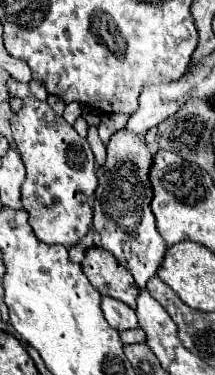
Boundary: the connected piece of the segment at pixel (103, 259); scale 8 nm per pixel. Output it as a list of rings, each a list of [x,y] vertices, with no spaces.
[[[100,247],[88,249],[82,261],[82,269],[102,295],[114,297],[132,309],[136,307],[138,287],[132,279],[132,273],[126,267],[120,267],[120,263],[116,263],[108,251],[100,251]]]

